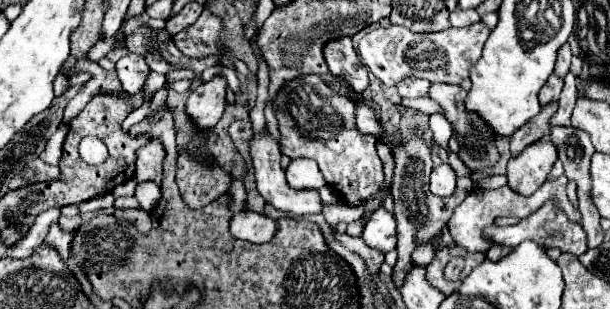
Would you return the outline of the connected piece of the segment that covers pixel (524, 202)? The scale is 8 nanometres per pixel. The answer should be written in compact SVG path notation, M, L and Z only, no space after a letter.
M565 174L559 176L559 178L555 178L555 180L547 180L547 182L545 182L543 186L539 186L539 190L537 190L535 194L531 194L531 196L521 196L519 192L513 192L509 186L501 186L501 188L497 188L497 190L475 188L475 190L469 194L469 198L465 198L465 200L455 208L451 220L447 222L449 234L451 234L453 238L457 238L457 246L465 246L467 252L483 252L485 246L487 246L487 242L485 242L485 238L483 238L483 228L489 226L489 224L493 224L493 220L495 220L497 216L514 216L523 219L525 216L529 216L531 212L539 210L539 208L541 208L545 202L549 202L549 200L553 200L553 208L555 208L555 210L561 210L563 214L567 214L569 222L581 224L581 214L579 214L579 210L569 202L569 198L567 198L567 194L565 194L565 182L567 182L567 176L565 176Z

